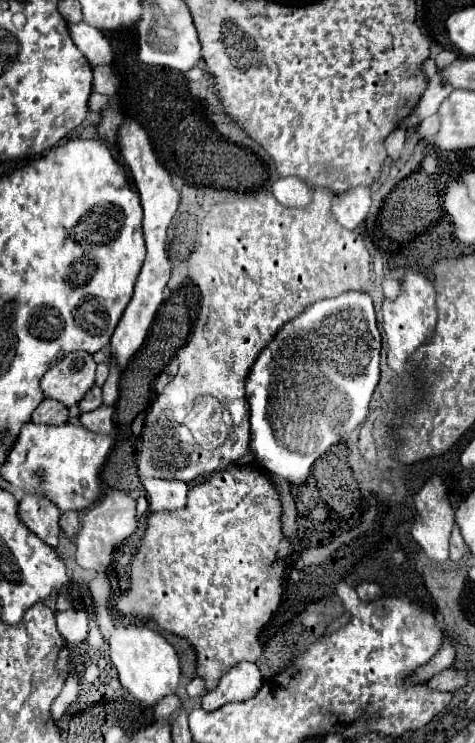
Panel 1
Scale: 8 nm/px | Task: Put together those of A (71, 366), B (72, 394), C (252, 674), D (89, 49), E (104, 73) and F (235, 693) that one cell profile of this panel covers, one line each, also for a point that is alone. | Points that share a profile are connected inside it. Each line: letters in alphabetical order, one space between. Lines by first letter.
A B
C F
D
E

